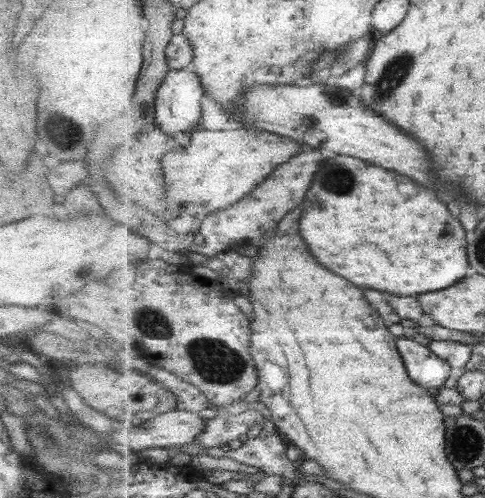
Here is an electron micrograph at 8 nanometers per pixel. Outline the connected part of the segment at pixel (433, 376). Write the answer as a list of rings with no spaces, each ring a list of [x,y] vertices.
[[[398,337],[398,351],[406,363],[407,372],[419,385],[442,389],[449,376],[453,375],[450,363],[439,357],[431,347],[419,344],[414,339]]]

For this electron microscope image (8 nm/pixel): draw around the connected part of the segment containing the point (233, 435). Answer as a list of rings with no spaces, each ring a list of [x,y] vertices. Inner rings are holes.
[[[247,410],[236,416],[222,412],[213,419],[205,419],[204,432],[197,436],[194,444],[210,450],[222,447],[229,441],[239,439],[241,434],[248,435],[253,425],[262,425],[263,418],[257,410]]]

